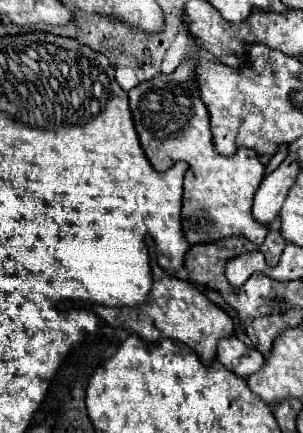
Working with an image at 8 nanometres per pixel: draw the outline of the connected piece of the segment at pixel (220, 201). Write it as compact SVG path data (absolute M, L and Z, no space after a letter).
M190 53L176 67L174 73L158 75L150 81L142 81L140 85L136 85L134 89L128 91L130 109L134 115L134 123L136 123L136 131L138 131L142 149L144 149L148 161L154 165L154 169L160 169L160 171L170 169L176 161L190 163L190 171L184 179L184 201L182 201L184 235L190 245L204 243L204 241L216 241L220 237L228 237L234 233L242 233L250 241L262 243L262 239L268 235L270 229L268 229L268 225L258 225L258 221L254 221L254 215L250 213L250 209L252 209L252 197L264 179L264 165L258 154L252 149L240 147L232 156L220 155L214 149L214 139L212 139L212 131L210 131L210 113L208 113L204 101L200 99L200 93L198 93L198 87L194 81L194 77L196 77L194 67L198 65L196 59L200 59L200 55Z

